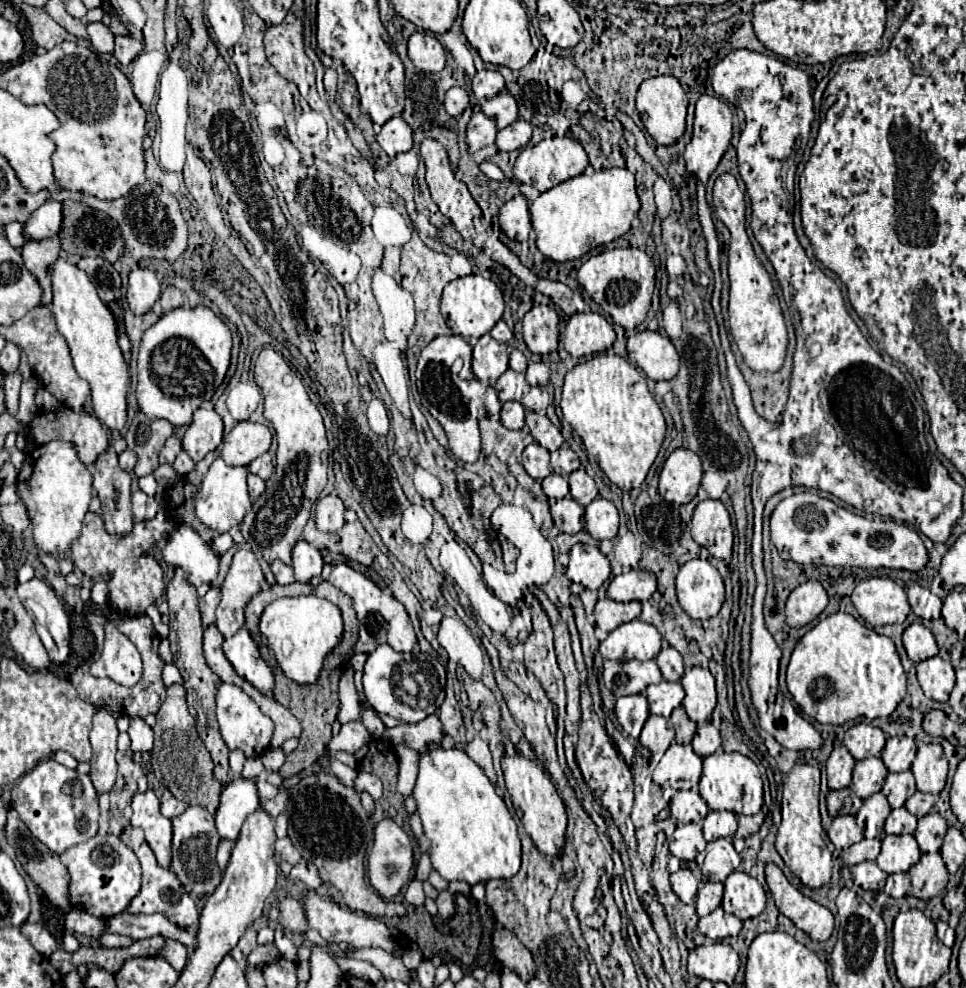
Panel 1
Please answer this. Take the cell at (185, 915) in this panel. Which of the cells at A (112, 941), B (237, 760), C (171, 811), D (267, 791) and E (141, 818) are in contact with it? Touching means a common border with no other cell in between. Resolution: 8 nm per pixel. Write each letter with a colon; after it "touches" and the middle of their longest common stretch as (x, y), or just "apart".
A: apart
B: apart
C: apart
D: apart
E: touches (155, 857)

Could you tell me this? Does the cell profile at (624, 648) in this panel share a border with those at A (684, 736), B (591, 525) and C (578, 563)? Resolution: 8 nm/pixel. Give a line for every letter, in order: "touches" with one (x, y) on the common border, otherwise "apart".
A: apart
B: apart
C: apart

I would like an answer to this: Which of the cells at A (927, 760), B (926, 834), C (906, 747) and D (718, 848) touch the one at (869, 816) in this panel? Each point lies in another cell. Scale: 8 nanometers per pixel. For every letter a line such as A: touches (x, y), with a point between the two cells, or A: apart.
A: apart
B: apart
C: apart
D: apart

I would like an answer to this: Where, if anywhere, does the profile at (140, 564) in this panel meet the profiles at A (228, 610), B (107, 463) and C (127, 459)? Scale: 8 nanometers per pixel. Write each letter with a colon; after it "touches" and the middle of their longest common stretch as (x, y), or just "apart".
A: apart
B: touches (104, 528)
C: apart

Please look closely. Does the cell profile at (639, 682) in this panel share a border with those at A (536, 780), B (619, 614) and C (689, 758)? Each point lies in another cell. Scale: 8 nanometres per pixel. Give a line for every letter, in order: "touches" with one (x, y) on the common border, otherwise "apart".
A: apart
B: apart
C: apart

